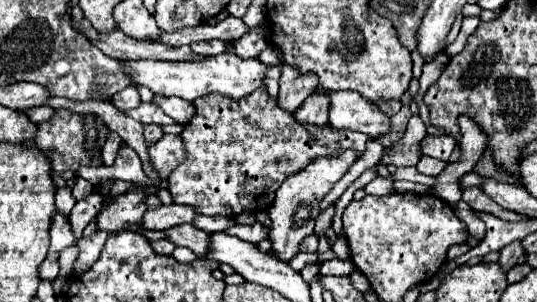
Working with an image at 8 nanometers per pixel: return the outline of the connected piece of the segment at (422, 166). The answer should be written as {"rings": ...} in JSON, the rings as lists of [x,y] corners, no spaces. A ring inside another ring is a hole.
{"rings":[[[422,156],[420,162],[416,164],[418,172],[426,174],[426,176],[438,176],[444,168],[446,168],[446,162],[442,160],[436,160],[436,158],[428,158],[428,156]]]}

